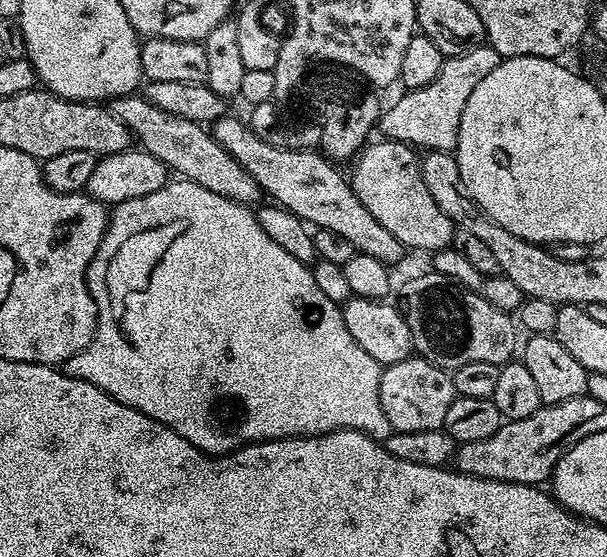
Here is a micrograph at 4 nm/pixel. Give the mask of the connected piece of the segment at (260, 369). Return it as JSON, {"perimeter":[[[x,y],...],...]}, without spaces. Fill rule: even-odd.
{"perimeter":[[[172,180],[167,186],[158,188],[158,192],[150,192],[150,196],[138,196],[138,200],[115,203],[102,236],[102,244],[98,244],[98,252],[88,265],[88,287],[96,305],[96,337],[89,346],[82,348],[82,352],[63,363],[64,373],[78,380],[86,380],[86,384],[94,384],[94,388],[102,388],[102,392],[114,400],[178,432],[178,436],[190,440],[194,448],[204,453],[223,456],[253,442],[303,438],[309,434],[329,434],[335,430],[361,430],[377,440],[392,435],[392,425],[382,412],[378,396],[382,369],[380,363],[359,347],[346,328],[343,309],[318,289],[311,269],[305,263],[294,260],[290,252],[278,248],[278,244],[274,244],[274,240],[262,232],[262,224],[258,224],[255,213],[243,202],[226,200],[226,196],[218,196],[218,192],[210,192],[193,182]],[[231,394],[240,405],[240,415],[233,420],[232,426],[212,422],[212,409],[216,401],[228,398]]]}

